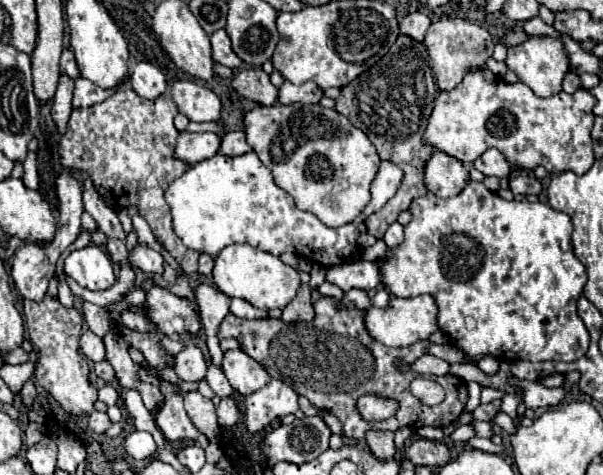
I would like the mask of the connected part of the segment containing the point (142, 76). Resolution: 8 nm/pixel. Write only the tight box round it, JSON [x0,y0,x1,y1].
[130,63,166,99]

